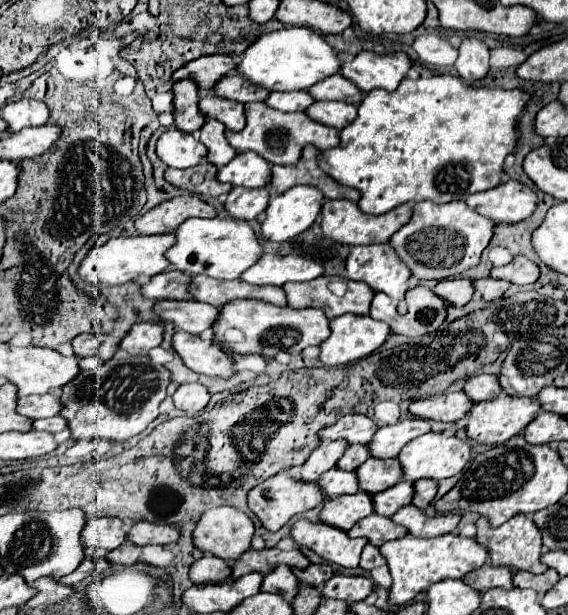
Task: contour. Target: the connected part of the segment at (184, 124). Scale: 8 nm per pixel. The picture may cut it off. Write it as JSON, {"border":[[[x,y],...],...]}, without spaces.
{"border":[[[183,79],[173,85],[175,123],[177,123],[177,129],[185,133],[193,133],[205,125],[205,115],[199,111],[197,89],[199,89],[197,83],[193,83],[191,79]]]}

